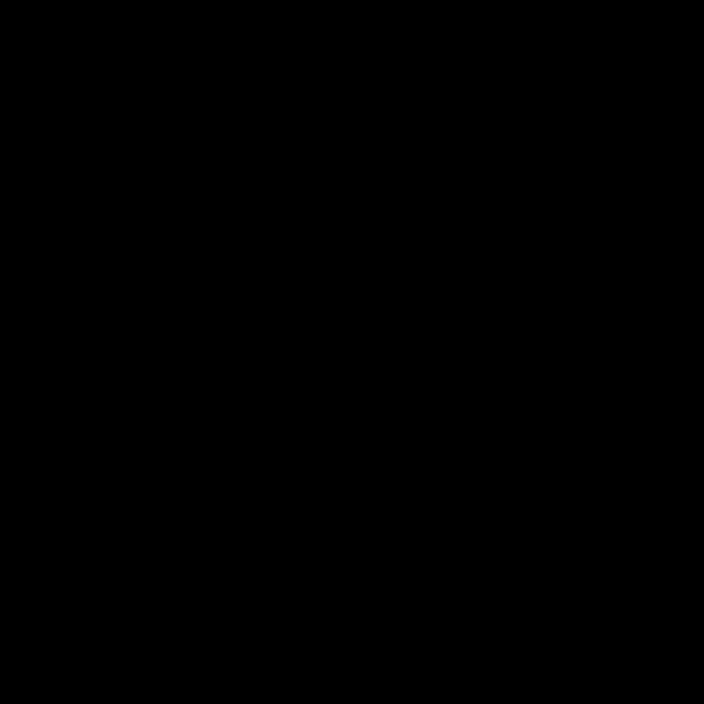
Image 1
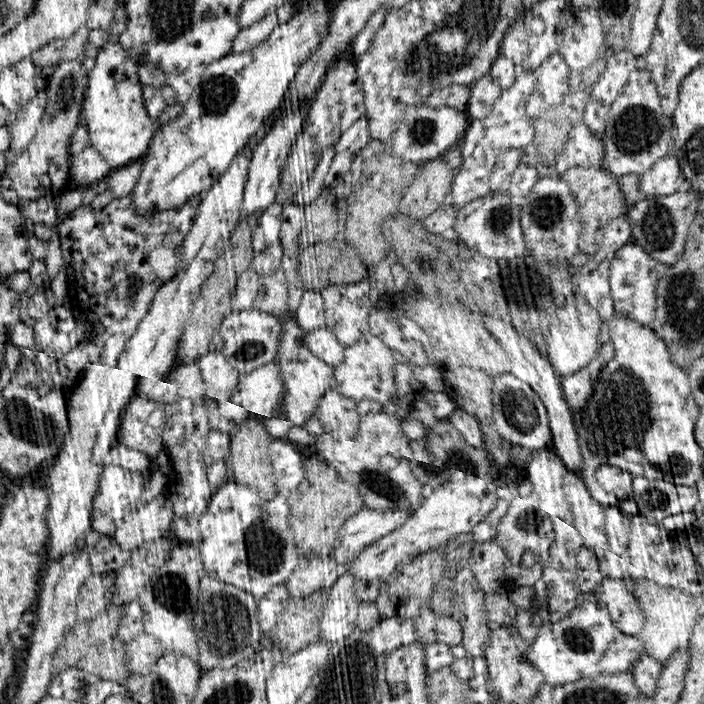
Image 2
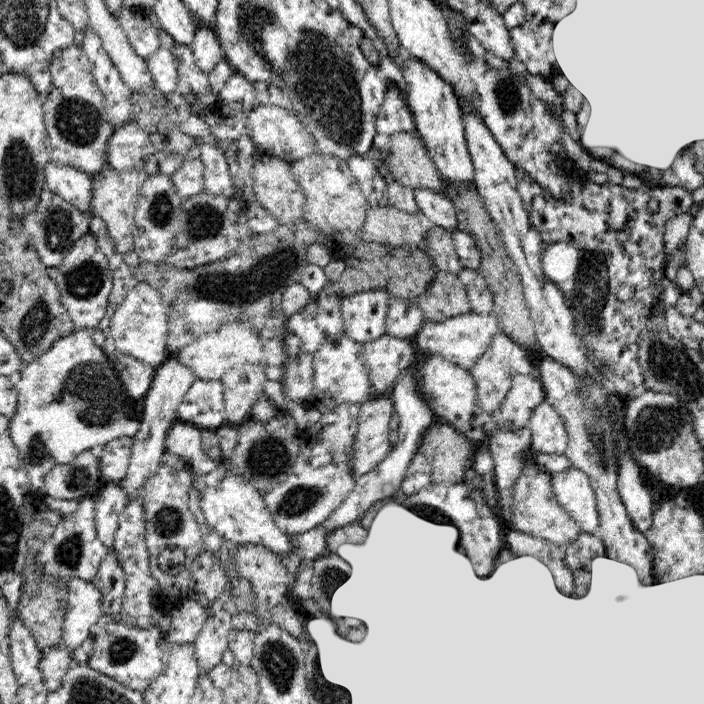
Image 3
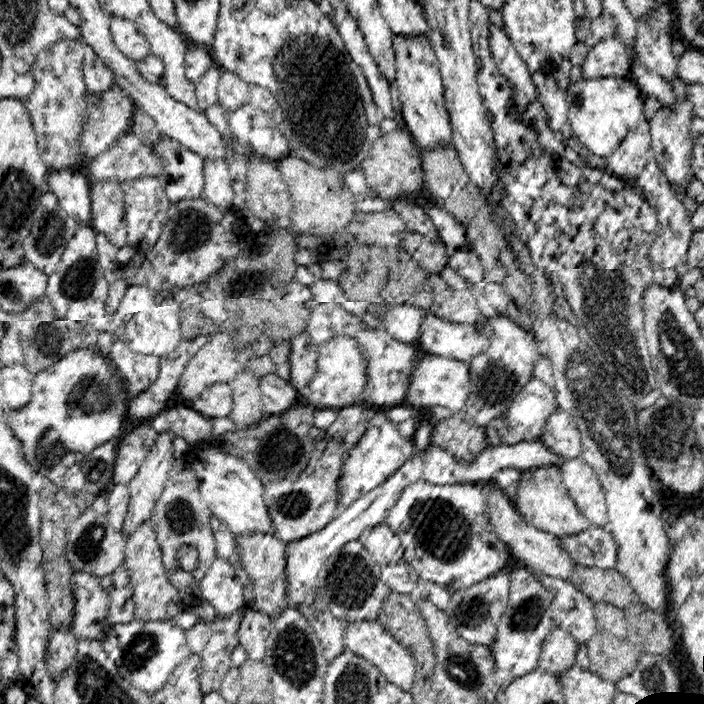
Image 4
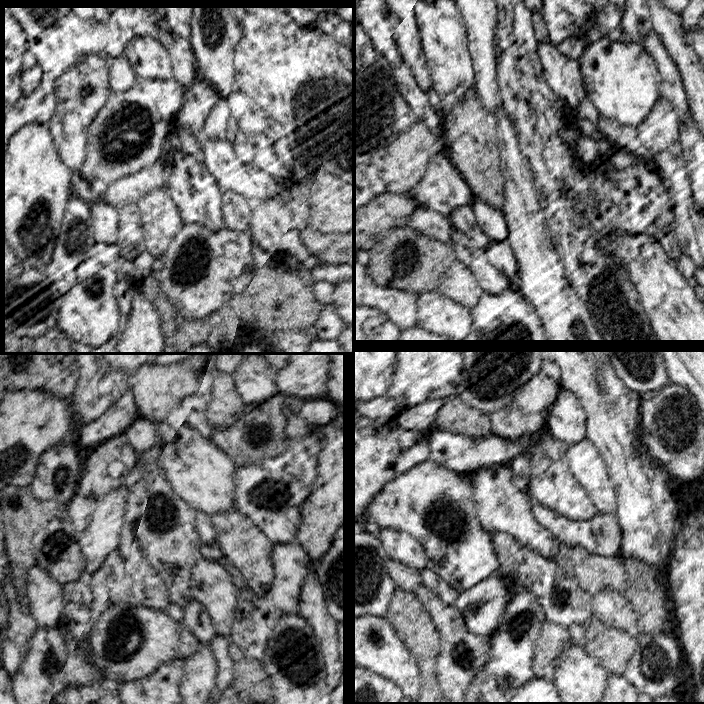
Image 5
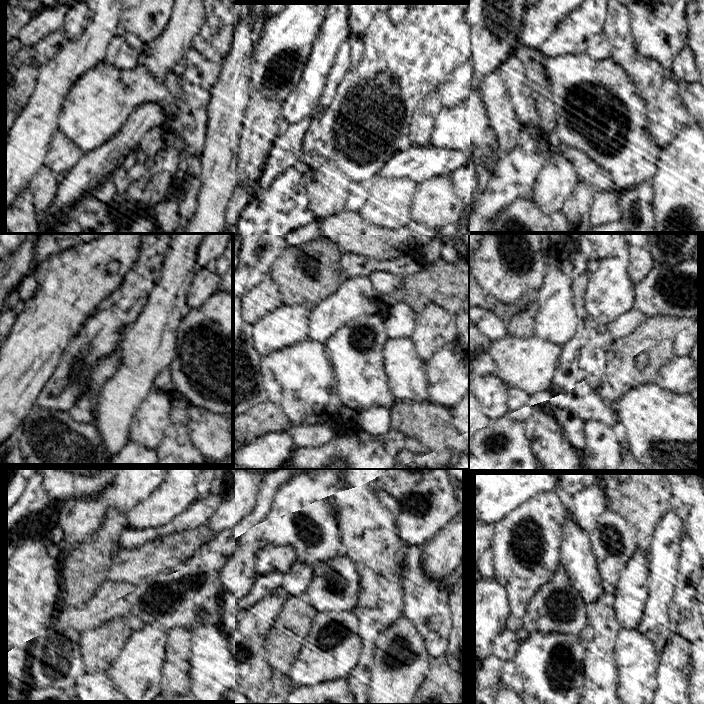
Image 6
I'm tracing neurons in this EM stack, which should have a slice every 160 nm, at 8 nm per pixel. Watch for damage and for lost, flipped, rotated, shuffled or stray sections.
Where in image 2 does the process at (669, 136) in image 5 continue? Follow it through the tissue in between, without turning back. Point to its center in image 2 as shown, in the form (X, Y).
(87, 168)

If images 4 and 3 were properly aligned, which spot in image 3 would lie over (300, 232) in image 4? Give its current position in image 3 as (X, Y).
(311, 231)

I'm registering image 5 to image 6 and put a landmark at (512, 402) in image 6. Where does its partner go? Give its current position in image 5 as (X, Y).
(169, 422)

